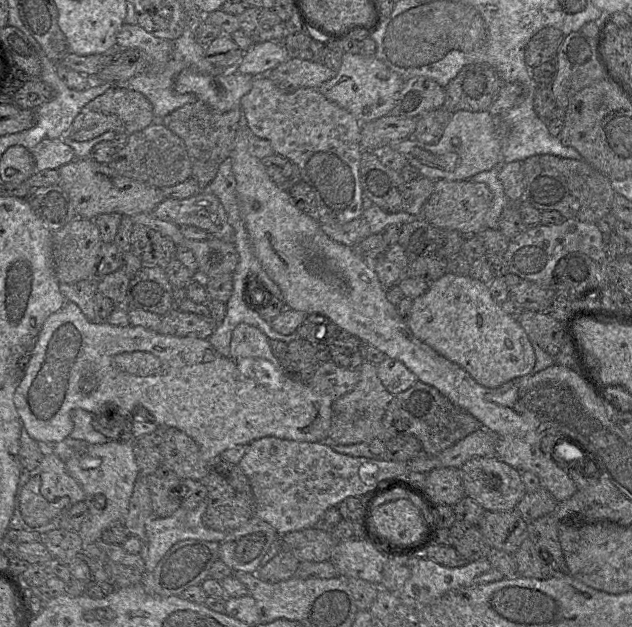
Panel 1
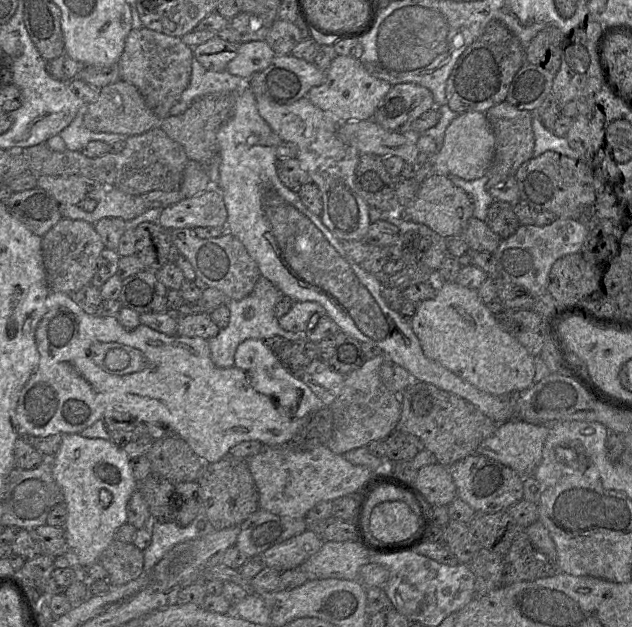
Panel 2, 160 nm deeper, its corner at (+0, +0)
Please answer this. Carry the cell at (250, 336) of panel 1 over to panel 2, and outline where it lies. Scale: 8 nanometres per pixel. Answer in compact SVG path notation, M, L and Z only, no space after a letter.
M246 339L240 343L236 349L234 360L235 367L244 370L249 375L253 387L258 392L270 397L276 397L280 400L282 407L278 409L279 413L281 410L285 410L287 413L295 413L299 416L307 417L311 413L314 413L324 407L323 402L313 393L309 386L301 380L300 377L292 375L287 371L287 369L278 360L275 353L264 344L263 340Z

